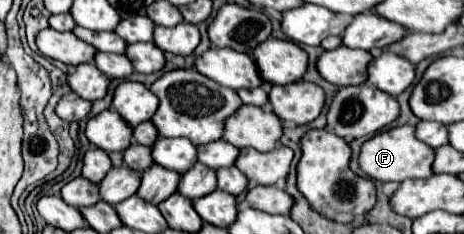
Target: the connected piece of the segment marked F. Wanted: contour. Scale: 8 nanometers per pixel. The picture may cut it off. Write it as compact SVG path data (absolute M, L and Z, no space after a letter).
M398 126L376 134L374 138L362 144L358 156L360 170L378 182L404 182L408 178L428 178L432 176L432 162L434 150L414 138L414 126Z

